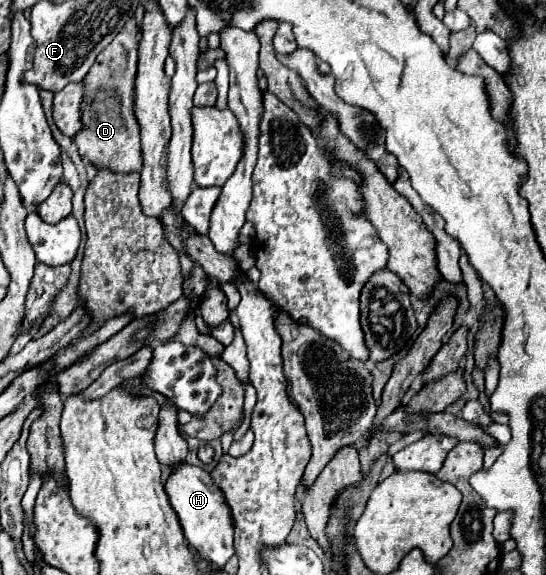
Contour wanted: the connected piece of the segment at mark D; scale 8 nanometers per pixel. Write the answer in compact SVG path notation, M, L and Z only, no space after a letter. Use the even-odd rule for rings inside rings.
M131 18L91 66L85 78L85 102L83 102L85 128L75 136L75 144L83 160L91 162L95 168L113 170L119 174L141 172L143 168L139 124L133 114L133 82L137 72L137 32L139 32L137 20Z

